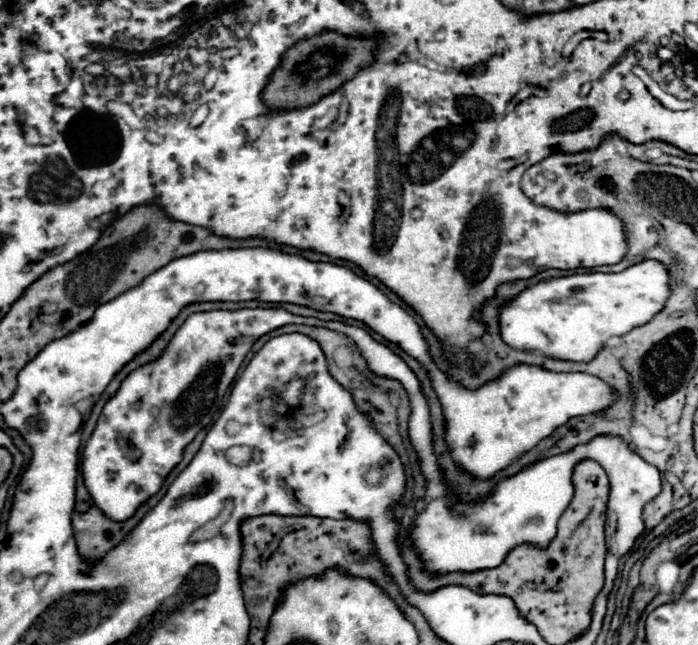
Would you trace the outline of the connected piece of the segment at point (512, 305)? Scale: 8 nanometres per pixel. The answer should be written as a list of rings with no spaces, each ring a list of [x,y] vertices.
[[[644,260],[618,274],[588,272],[540,280],[500,308],[500,338],[516,350],[538,350],[558,360],[588,362],[612,336],[628,334],[664,308],[672,294],[668,278],[664,262]]]

